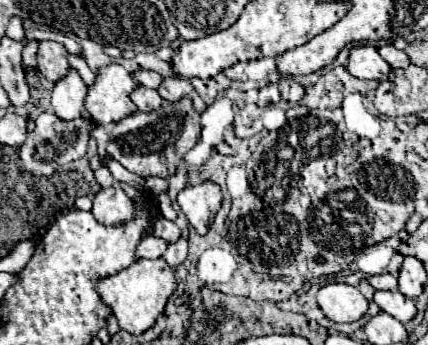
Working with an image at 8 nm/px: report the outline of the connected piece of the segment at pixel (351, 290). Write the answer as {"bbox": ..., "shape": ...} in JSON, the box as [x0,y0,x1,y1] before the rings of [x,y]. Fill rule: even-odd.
{"bbox":[317,283,367,323],"shape":[[[331,283],[317,291],[321,311],[335,323],[353,323],[367,313],[367,299],[357,287],[345,283]]]}

